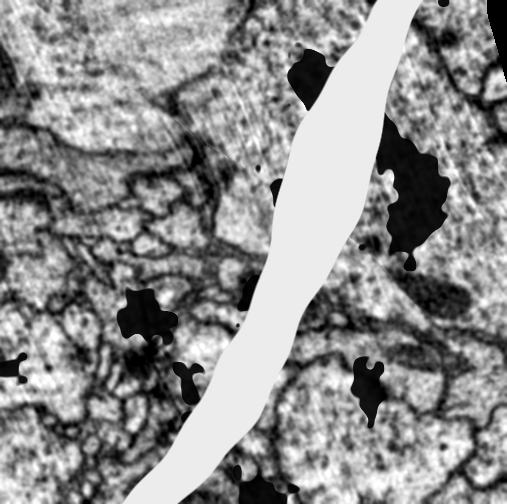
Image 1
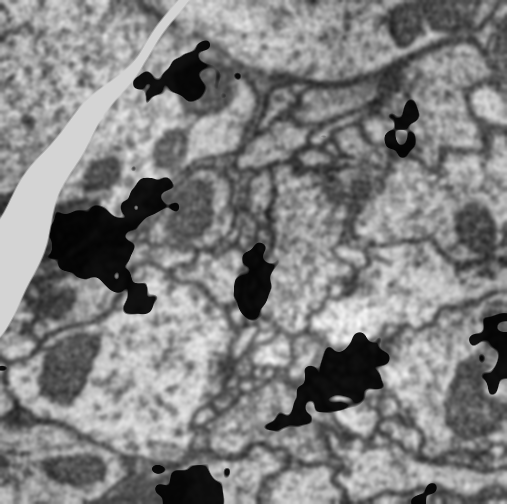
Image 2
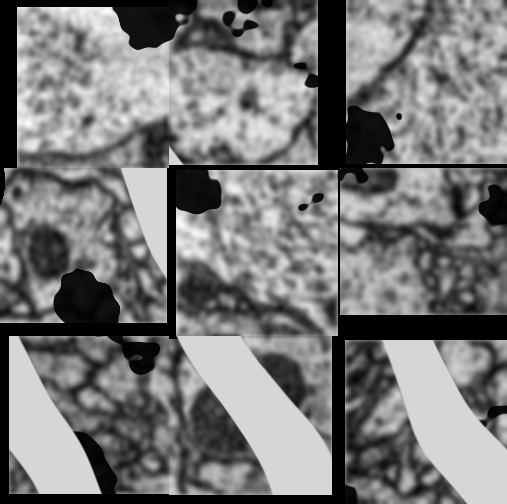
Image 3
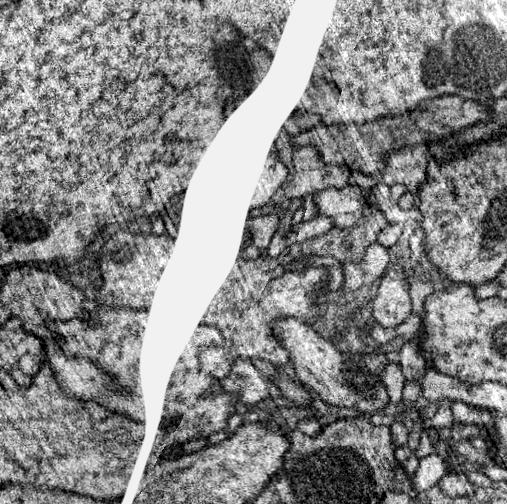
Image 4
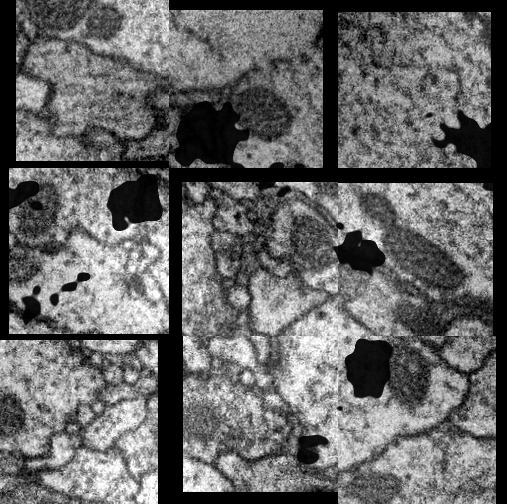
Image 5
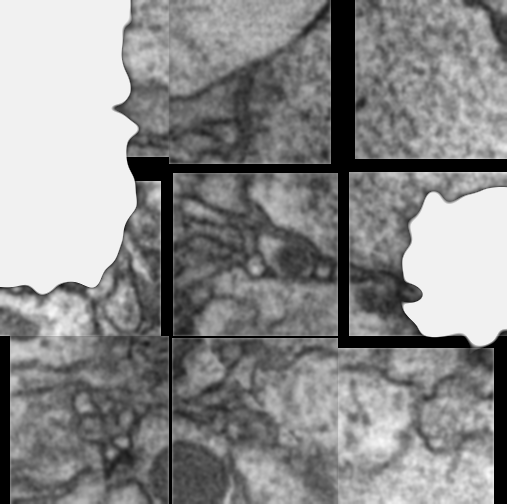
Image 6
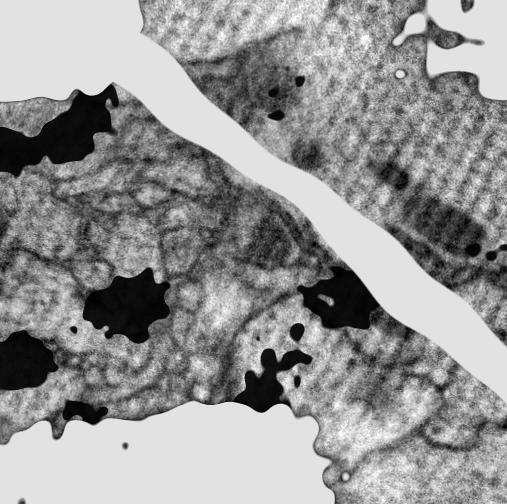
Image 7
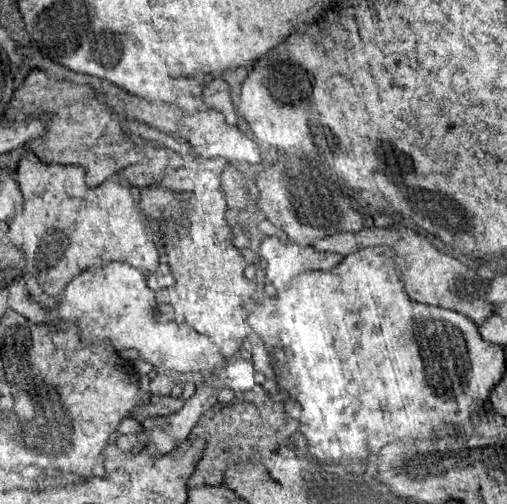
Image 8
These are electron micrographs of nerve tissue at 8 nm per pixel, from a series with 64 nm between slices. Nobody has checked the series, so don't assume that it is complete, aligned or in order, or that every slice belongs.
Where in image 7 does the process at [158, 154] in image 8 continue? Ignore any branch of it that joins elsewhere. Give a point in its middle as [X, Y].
[115, 178]

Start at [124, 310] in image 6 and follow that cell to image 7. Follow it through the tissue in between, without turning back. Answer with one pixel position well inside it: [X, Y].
[92, 274]

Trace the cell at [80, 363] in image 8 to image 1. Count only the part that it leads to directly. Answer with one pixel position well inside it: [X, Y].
[7, 472]

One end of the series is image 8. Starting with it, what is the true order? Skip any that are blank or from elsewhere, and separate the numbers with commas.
8, 2, 5, 7, 1, 3, 6, 4

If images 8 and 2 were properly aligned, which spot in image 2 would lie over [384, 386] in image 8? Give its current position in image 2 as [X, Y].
[118, 395]

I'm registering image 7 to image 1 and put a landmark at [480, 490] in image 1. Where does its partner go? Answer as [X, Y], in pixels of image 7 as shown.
[439, 448]

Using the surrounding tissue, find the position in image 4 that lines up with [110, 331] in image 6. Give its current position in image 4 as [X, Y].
[405, 328]

